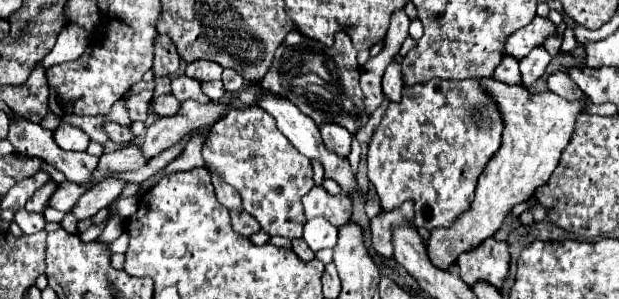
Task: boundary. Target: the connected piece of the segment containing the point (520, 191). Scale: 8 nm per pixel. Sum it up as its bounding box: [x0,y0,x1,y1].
[426,77,588,269]

